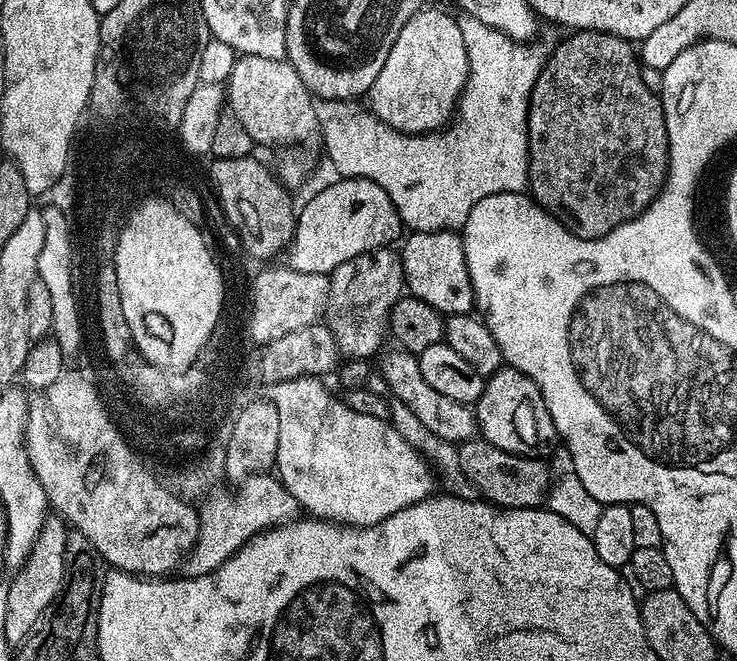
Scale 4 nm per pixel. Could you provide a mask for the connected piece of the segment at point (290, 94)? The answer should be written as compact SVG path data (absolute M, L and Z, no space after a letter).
M240 56L226 81L226 104L257 145L300 146L318 132L314 97L287 59Z

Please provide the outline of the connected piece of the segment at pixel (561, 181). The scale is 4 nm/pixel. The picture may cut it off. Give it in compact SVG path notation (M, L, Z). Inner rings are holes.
M577 29L564 39L545 61L543 70L535 80L531 100L528 103L528 190L536 203L543 206L556 220L561 221L574 235L587 240L602 237L624 221L632 220L652 204L664 187L668 172L669 136L666 134L665 111L662 110L659 93L649 90L639 72L639 57L633 43L609 32Z

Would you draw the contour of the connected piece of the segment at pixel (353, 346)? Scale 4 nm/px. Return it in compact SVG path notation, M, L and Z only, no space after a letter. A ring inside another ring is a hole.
M392 246L358 254L358 258L350 258L350 262L342 262L333 270L328 276L328 300L322 320L334 336L339 355L349 361L375 357L385 347L384 335L390 332L388 313L405 292L400 253Z

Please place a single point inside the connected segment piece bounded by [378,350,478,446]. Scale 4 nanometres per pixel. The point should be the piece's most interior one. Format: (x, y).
(455, 422)

